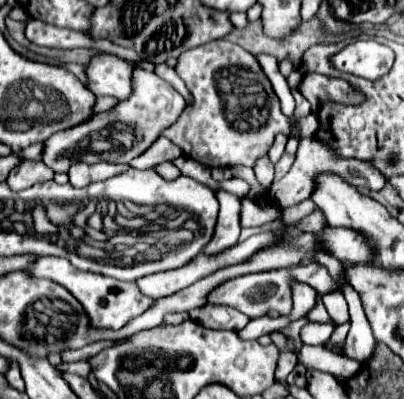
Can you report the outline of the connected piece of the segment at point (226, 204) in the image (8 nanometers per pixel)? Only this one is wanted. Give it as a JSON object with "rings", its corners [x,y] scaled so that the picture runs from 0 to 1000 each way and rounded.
{"rings":[[[537,479],[537,499],[547,514],[542,529],[542,549],[537,549],[537,569],[532,569],[532,589],[517,604],[517,614],[507,619],[507,639],[537,639],[547,629],[562,629],[567,619],[577,619],[592,599],[592,524],[597,524],[597,499],[577,484],[562,479]]]}

